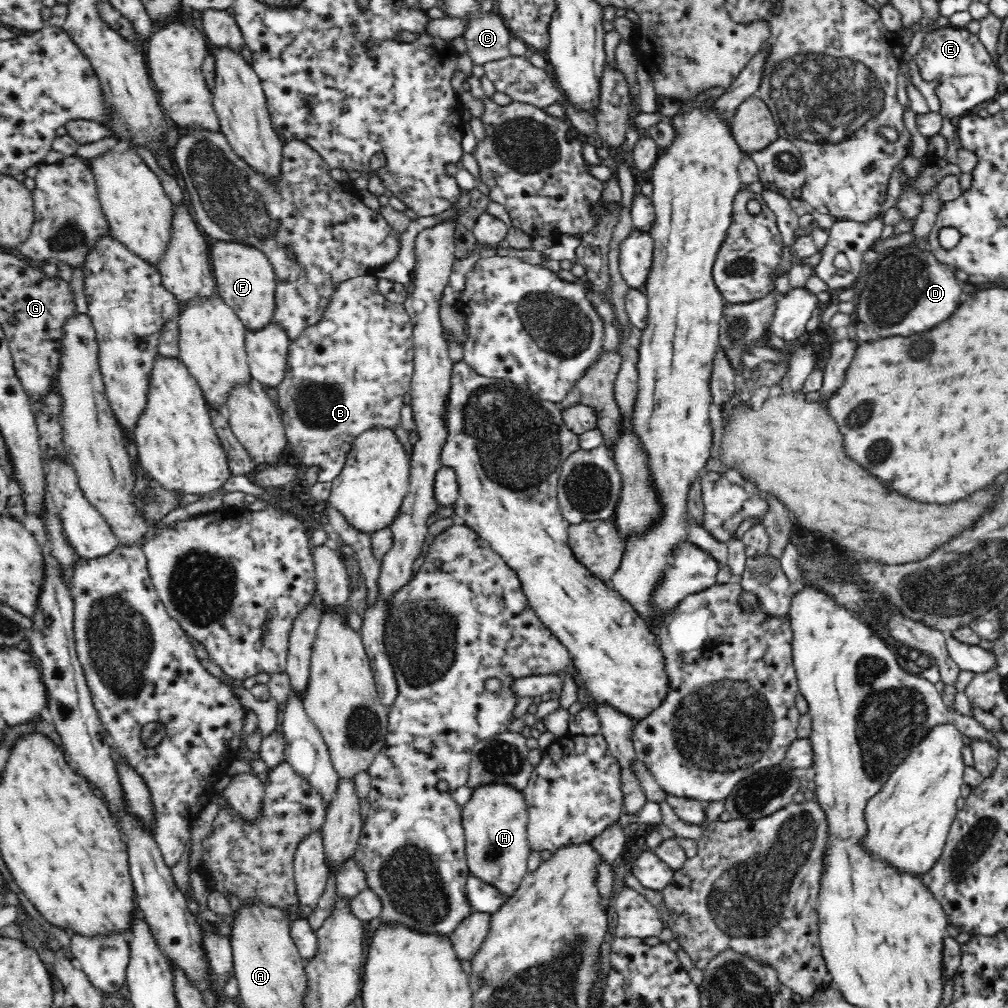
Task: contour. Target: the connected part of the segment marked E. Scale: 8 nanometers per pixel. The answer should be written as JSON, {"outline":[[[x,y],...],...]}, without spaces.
{"outline":[[[949,24],[931,33],[926,32],[922,40],[922,50],[915,56],[915,61],[922,79],[929,84],[938,82],[936,95],[941,103],[941,119],[955,121],[974,110],[977,105],[994,101],[1003,91],[1003,73],[977,33],[970,32],[967,27]]]}

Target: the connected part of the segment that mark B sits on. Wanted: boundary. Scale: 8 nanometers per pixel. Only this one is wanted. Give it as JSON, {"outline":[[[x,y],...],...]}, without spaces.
{"outline":[[[371,276],[356,277],[347,280],[339,286],[339,289],[335,292],[335,297],[328,305],[324,318],[318,324],[308,327],[296,341],[291,342],[289,349],[290,368],[288,369],[283,384],[277,390],[279,394],[278,405],[281,409],[286,440],[290,444],[293,444],[295,456],[300,458],[300,463],[319,465],[318,480],[322,482],[331,483],[340,476],[344,465],[347,463],[347,456],[350,454],[355,440],[360,435],[375,428],[393,429],[400,423],[400,408],[404,405],[403,396],[410,388],[410,378],[413,374],[413,325],[406,309],[402,305],[387,300],[383,294],[378,294],[376,285],[374,285],[375,279],[375,277]]]}

